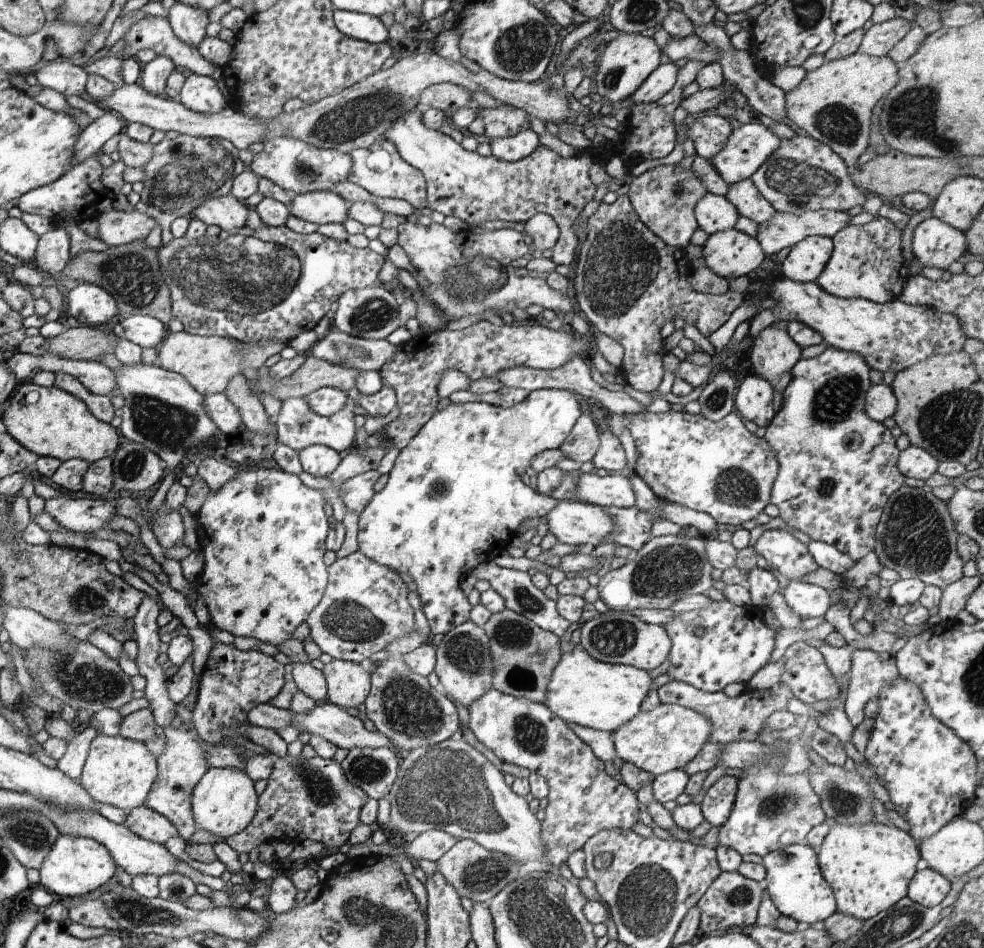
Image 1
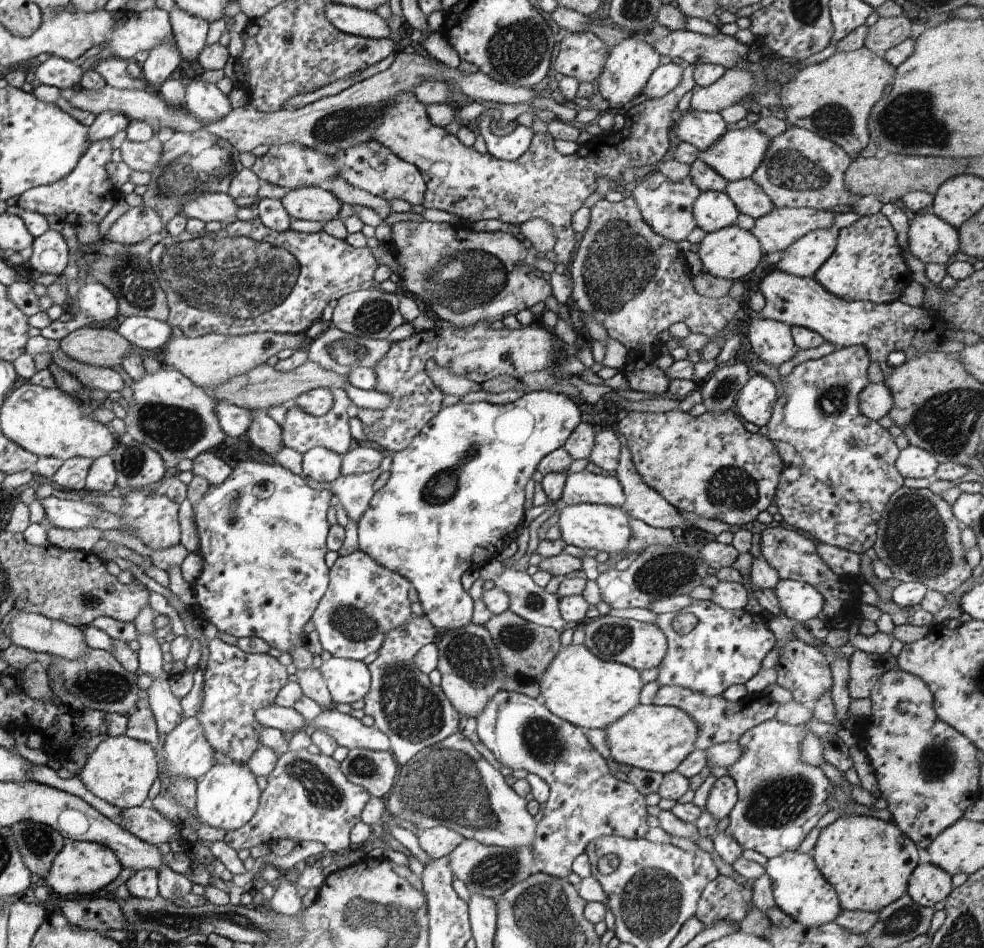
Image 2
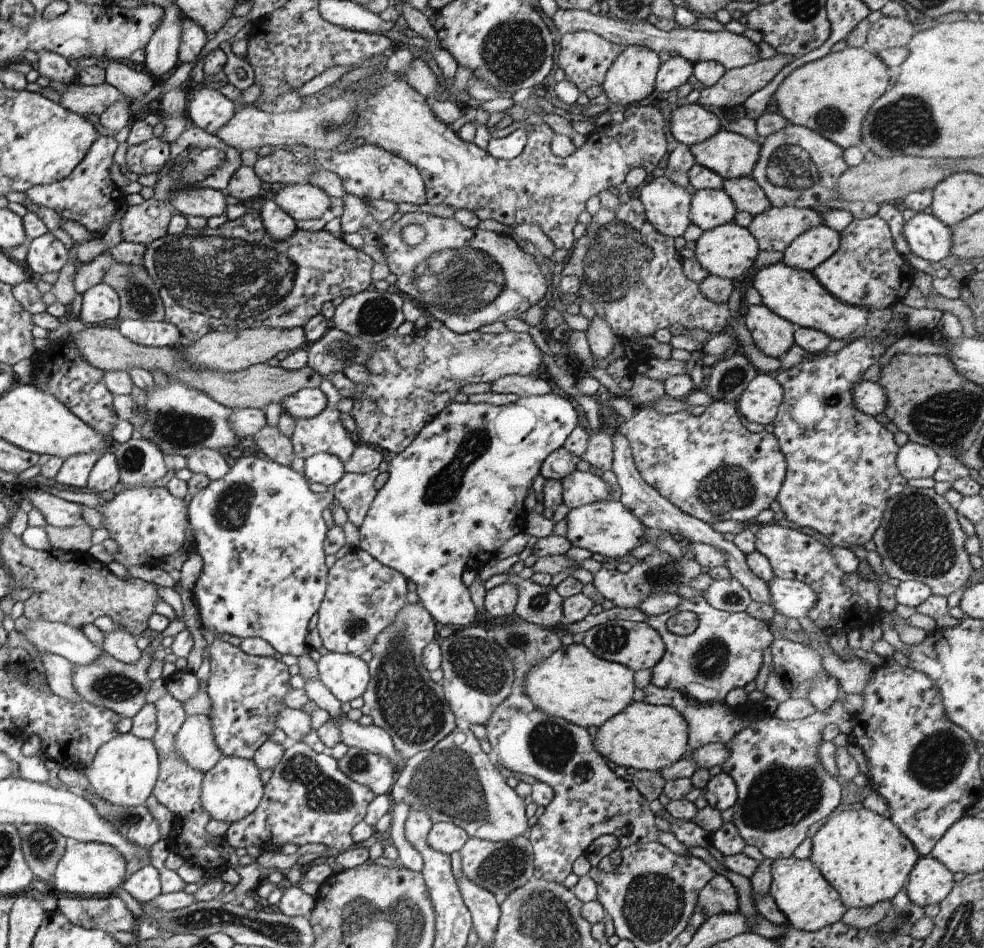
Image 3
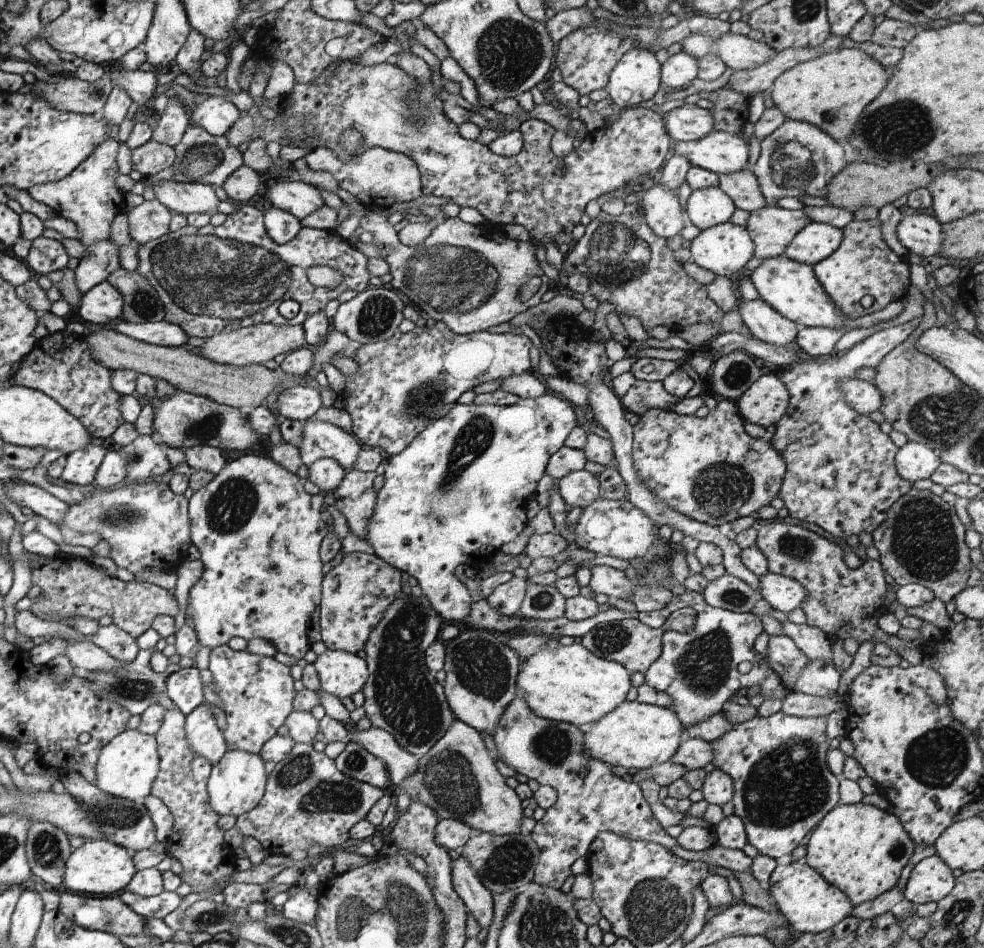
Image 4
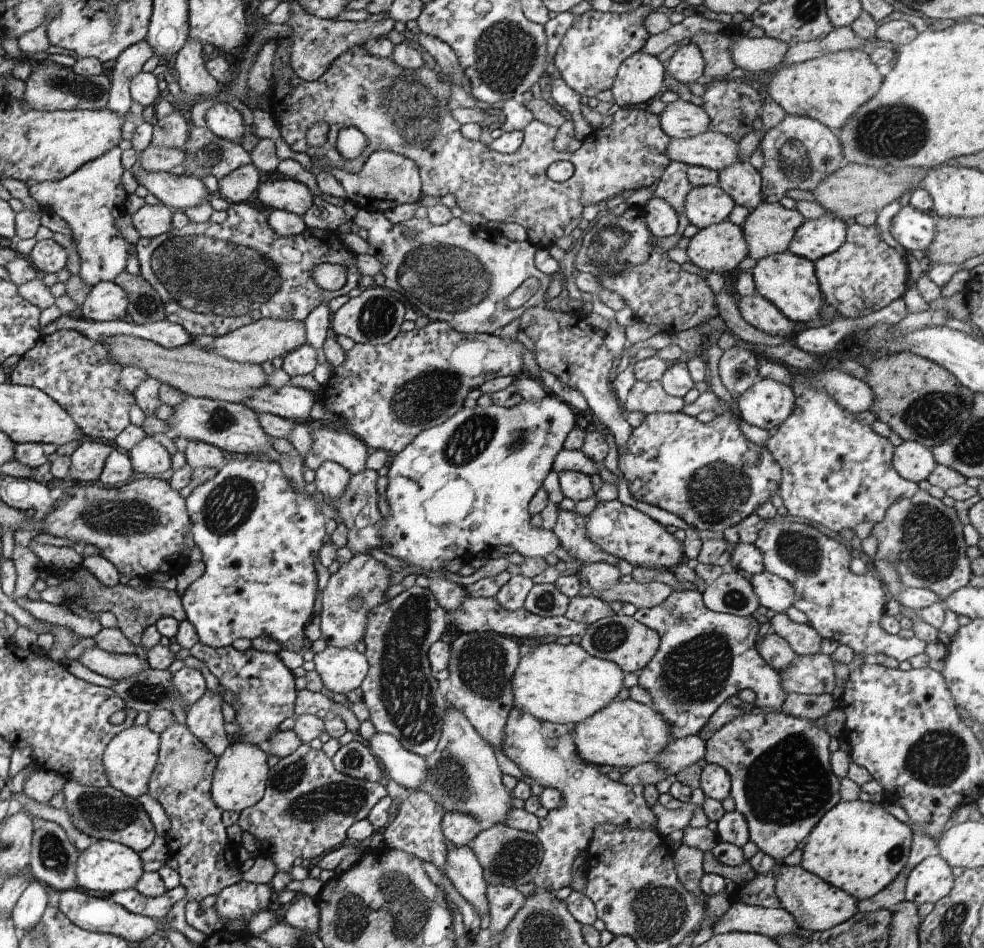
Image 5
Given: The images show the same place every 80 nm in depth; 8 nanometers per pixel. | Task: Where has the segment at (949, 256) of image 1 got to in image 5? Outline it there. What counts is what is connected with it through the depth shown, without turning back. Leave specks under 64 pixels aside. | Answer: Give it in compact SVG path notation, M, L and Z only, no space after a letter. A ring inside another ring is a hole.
M912 205L901 206L892 218L889 231L898 244L918 256L926 252L933 241L936 219Z

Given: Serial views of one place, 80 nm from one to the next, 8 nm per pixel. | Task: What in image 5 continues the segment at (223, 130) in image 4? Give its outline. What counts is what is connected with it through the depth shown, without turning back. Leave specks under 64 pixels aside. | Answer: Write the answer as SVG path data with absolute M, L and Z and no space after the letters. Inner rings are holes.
M218 102L212 106L205 116L207 127L222 139L241 143L244 138L244 127L247 123L241 112L230 103Z

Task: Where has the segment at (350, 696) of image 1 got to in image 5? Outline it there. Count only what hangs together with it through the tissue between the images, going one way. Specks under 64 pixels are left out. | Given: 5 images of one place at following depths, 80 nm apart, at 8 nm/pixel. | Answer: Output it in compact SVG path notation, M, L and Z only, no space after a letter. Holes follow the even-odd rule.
M327 645L314 655L315 669L330 692L346 694L358 688L368 674L369 662L364 653L355 648Z

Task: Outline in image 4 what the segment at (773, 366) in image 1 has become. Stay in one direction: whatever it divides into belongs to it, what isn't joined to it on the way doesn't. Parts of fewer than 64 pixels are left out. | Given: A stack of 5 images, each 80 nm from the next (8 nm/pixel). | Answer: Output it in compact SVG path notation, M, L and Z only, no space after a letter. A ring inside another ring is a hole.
M761 298L742 299L739 313L754 338L776 345L788 346L798 334L796 323L782 316Z

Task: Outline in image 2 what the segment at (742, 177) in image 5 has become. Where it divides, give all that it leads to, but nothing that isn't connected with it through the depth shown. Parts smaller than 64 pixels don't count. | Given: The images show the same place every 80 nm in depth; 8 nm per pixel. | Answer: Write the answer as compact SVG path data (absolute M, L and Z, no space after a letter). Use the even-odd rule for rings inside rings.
M751 178L729 182L725 192L740 213L752 216L755 220L766 216L775 208L770 198Z

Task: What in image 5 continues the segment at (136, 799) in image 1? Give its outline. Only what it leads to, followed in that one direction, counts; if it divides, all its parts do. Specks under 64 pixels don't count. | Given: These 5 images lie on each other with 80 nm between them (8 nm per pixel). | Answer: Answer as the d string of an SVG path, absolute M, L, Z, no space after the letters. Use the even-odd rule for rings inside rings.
M148 725L132 726L122 731L106 747L104 765L109 786L128 796L138 798L149 790L149 780L160 760L161 736Z

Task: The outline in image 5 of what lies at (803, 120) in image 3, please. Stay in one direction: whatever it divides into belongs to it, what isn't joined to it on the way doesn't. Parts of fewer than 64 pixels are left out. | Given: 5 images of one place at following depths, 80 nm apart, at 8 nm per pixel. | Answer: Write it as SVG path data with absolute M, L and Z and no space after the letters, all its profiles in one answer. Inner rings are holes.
M846 49L822 55L817 59L810 59L800 64L786 63L771 76L766 90L773 100L784 108L788 115L802 115L815 118L837 133L849 119L849 116L852 116L861 104L870 100L878 92L883 76L880 75L877 67L871 61L869 51Z

